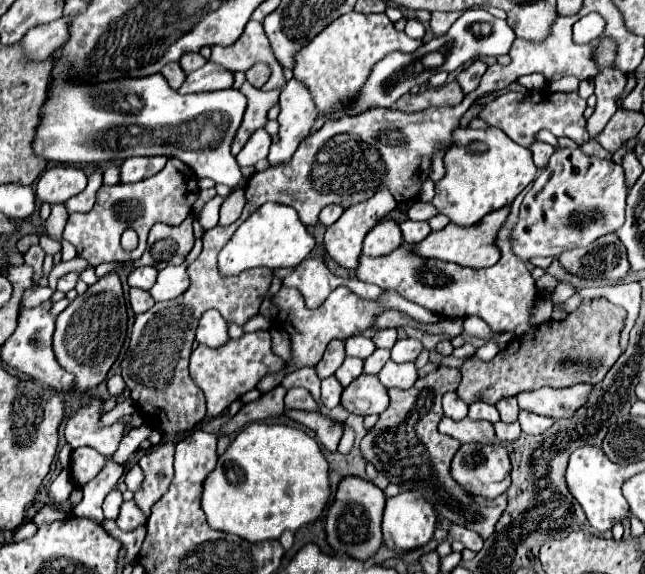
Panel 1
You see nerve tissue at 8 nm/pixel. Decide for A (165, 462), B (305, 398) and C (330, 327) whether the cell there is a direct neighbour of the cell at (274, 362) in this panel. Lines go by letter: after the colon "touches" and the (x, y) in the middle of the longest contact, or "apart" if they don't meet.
A: touches (197, 384)
B: apart
C: touches (271, 373)

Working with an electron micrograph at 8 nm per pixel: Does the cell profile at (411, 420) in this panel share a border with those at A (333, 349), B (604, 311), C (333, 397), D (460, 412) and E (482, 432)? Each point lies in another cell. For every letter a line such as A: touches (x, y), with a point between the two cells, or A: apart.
A: apart
B: touches (460, 378)
C: apart
D: touches (442, 400)
E: touches (444, 433)

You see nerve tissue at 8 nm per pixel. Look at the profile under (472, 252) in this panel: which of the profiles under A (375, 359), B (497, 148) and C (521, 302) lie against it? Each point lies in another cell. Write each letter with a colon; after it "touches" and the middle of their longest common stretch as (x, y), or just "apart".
A: apart
B: touches (481, 218)
C: touches (464, 265)

